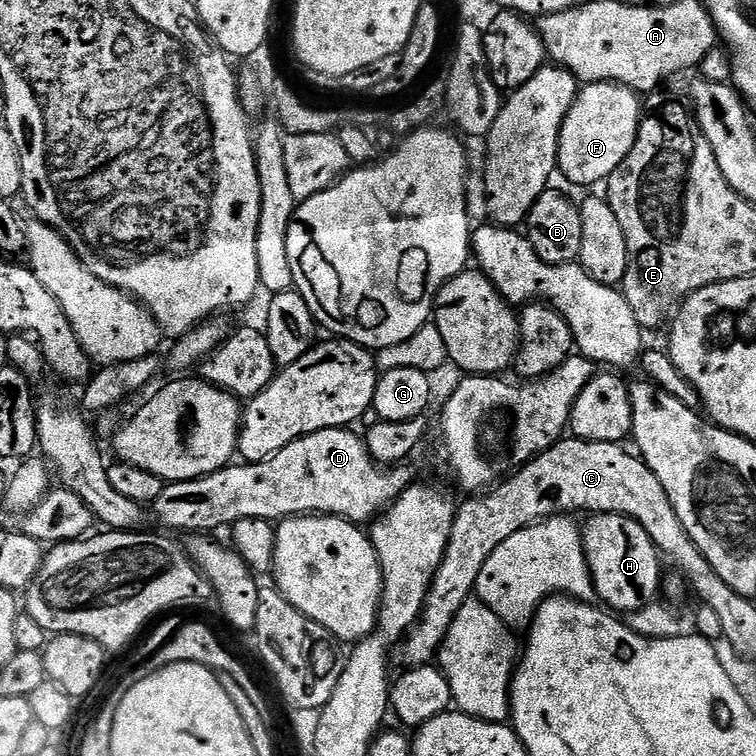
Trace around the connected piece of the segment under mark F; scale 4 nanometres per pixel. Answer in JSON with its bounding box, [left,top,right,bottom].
[556,84,642,184]

